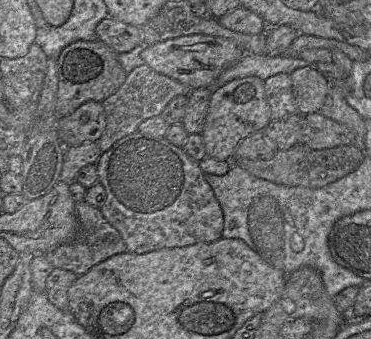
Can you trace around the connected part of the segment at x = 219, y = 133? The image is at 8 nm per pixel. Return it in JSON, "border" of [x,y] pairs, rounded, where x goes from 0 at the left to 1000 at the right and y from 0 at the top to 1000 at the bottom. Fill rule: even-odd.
{"border":[[[674,224],[631,233],[574,263],[542,389],[555,463],[596,475],[628,475],[633,442],[647,419],[677,392],[709,386],[725,360],[728,327],[714,283],[712,236]]]}

